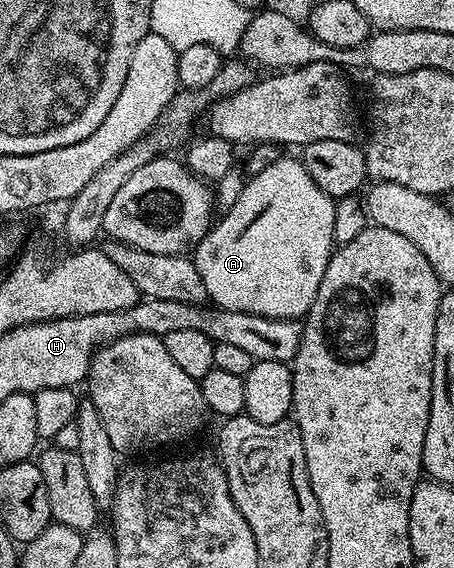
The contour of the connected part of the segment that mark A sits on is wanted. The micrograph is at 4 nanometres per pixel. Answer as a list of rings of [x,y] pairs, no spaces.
[[[282,155],[275,163],[271,163],[271,167],[266,167],[264,171],[259,171],[259,175],[248,178],[243,187],[243,195],[239,195],[239,199],[235,203],[235,207],[231,207],[231,211],[227,211],[221,218],[210,228],[205,234],[202,241],[198,241],[192,250],[191,256],[195,267],[199,271],[199,275],[203,279],[203,287],[207,287],[207,295],[209,301],[216,308],[230,309],[231,311],[243,311],[251,315],[263,315],[271,319],[291,319],[296,321],[304,318],[309,312],[311,303],[315,303],[315,295],[319,291],[319,283],[323,283],[323,271],[327,271],[327,263],[333,255],[335,242],[333,232],[335,231],[335,201],[334,198],[328,197],[321,188],[315,183],[315,179],[311,179],[311,175],[307,175],[304,164],[300,160],[297,161],[289,155]]]

